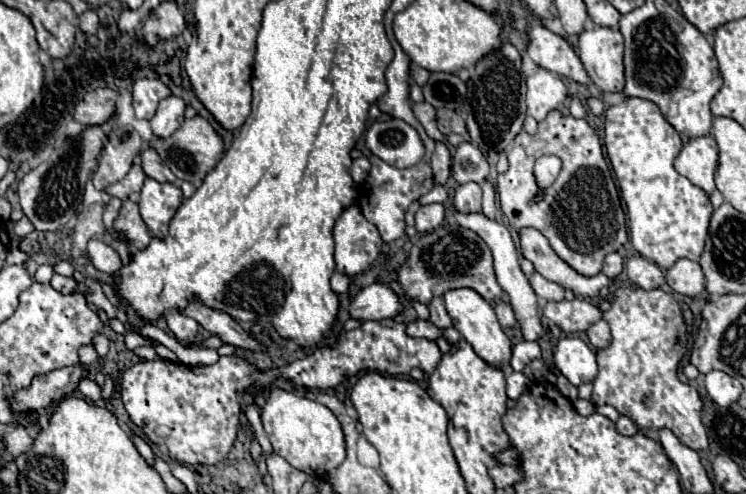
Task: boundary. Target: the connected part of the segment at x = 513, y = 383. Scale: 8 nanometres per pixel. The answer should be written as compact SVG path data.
M510 371L506 377L506 393L510 399L518 399L522 395L522 391L526 391L528 387L528 379L522 373Z

